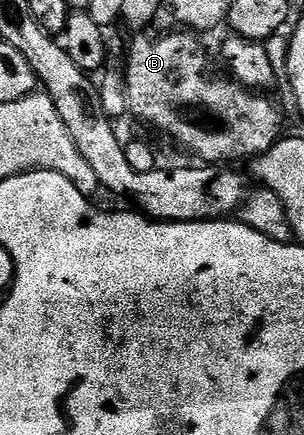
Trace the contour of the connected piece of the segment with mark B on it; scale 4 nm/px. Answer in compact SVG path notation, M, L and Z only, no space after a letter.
M176 28L171 32L158 32L162 34L140 34L128 46L128 80L126 78L126 95L128 97L128 109L132 114L136 113L144 122L152 122L156 130L161 130L164 134L169 134L180 146L185 146L192 154L197 154L199 161L204 164L232 164L235 158L244 158L251 160L258 154L264 154L266 151L280 141L282 132L280 132L280 110L263 93L248 89L247 86L241 86L239 82L231 77L219 78L212 74L212 62L208 59L208 50L199 42L197 35L188 28Z

